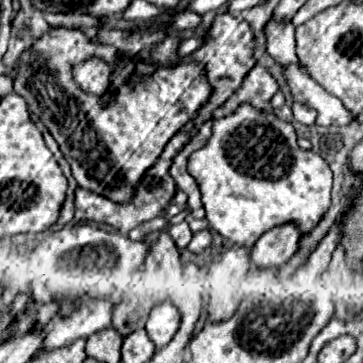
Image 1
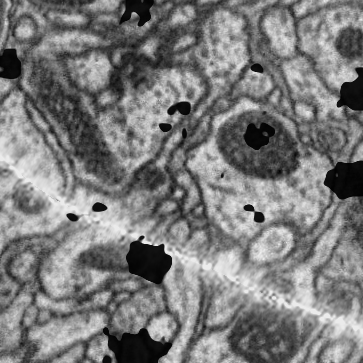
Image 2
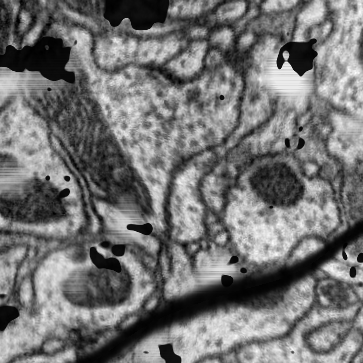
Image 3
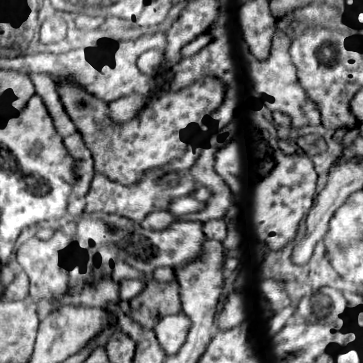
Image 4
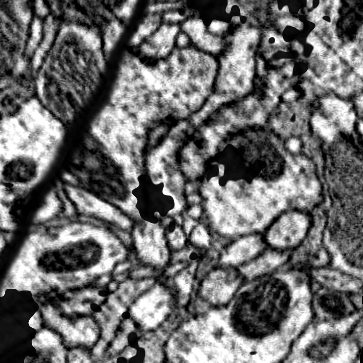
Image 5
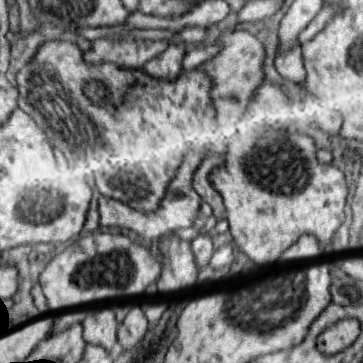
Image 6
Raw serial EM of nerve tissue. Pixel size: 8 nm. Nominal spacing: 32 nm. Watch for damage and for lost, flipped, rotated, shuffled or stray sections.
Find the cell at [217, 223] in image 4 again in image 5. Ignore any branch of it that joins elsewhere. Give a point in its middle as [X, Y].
[177, 239]

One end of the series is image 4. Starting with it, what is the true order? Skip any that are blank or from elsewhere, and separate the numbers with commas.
4, 2, 1, 6, 3, 5

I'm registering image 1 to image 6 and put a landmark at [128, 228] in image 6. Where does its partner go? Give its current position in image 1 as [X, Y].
[107, 222]

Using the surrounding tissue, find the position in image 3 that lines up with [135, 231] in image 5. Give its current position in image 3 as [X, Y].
[159, 257]

